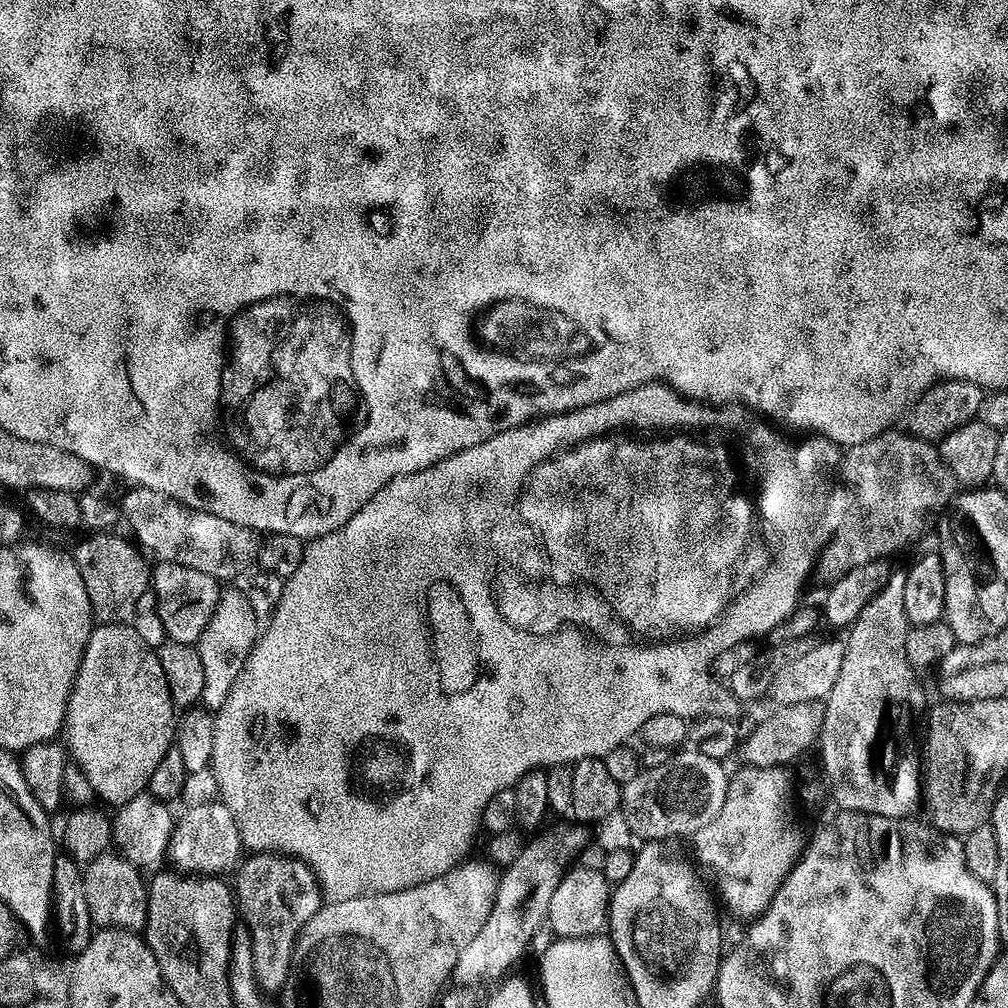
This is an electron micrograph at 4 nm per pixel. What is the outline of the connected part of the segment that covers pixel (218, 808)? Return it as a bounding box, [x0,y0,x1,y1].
[167,802,242,878]

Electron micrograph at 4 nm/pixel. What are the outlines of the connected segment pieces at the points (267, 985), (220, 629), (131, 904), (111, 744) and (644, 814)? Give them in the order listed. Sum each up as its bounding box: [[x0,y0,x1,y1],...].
[[234,853,322,994],[194,586,258,710],[83,854,148,933],[62,623,176,806],[622,750,730,842]]

